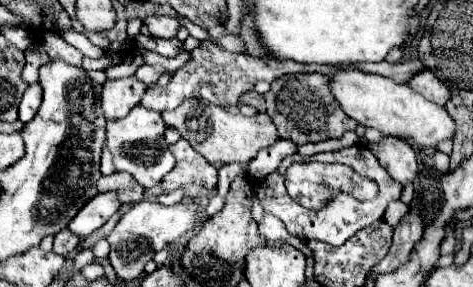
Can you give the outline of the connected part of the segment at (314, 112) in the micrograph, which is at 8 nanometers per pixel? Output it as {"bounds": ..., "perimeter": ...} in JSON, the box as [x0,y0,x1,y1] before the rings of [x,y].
{"bounds":[241,74,357,144],"perimeter":[[[285,74],[271,82],[267,94],[257,94],[249,90],[241,96],[241,104],[255,106],[259,112],[267,112],[277,126],[279,138],[291,140],[295,144],[323,142],[329,138],[341,138],[347,130],[355,130],[357,122],[349,118],[329,92],[329,78],[323,74]]]}

